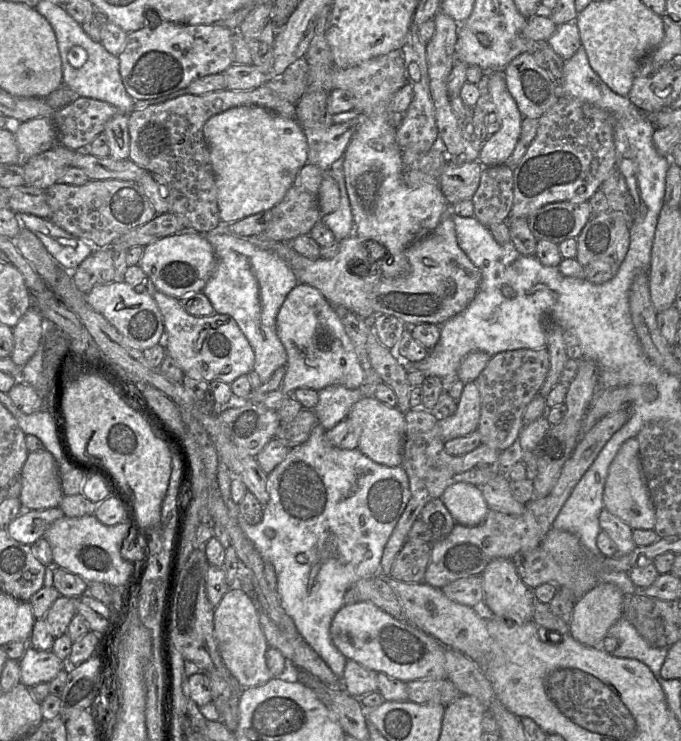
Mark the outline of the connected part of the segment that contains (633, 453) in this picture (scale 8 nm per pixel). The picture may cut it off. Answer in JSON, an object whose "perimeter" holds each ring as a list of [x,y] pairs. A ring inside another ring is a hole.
{"perimeter":[[[637,438],[626,440],[613,459],[605,482],[603,503],[604,508],[632,529],[654,529],[655,509],[642,473]]]}

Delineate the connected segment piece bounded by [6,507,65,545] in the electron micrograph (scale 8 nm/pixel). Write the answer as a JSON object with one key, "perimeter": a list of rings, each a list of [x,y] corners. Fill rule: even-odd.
{"perimeter":[[[60,507],[44,510],[23,510],[6,528],[14,540],[31,545],[42,538],[48,528],[65,516]]]}

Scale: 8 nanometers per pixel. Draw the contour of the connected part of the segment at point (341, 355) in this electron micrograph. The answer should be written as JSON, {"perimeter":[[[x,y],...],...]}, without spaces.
{"perimeter":[[[298,283],[287,295],[276,318],[277,333],[286,353],[286,373],[278,390],[293,394],[298,388],[319,391],[332,385],[357,389],[364,383],[364,371],[343,324],[319,290]]]}

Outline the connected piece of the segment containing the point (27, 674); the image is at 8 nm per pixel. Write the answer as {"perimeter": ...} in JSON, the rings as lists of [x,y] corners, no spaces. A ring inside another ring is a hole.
{"perimeter":[[[27,645],[19,665],[21,684],[32,688],[40,683],[51,682],[61,670],[66,668],[66,661],[60,660],[52,650],[38,651]]]}

